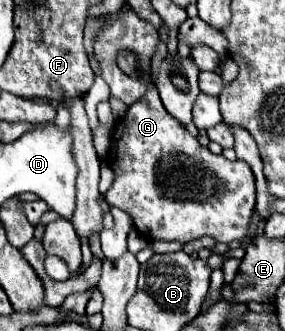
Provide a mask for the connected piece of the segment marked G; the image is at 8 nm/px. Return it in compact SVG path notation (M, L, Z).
M151 79L145 95L117 121L113 153L115 181L105 199L125 211L145 239L189 243L209 235L219 243L231 243L247 237L255 209L251 167L245 161L229 161L201 147L197 137L167 113Z

